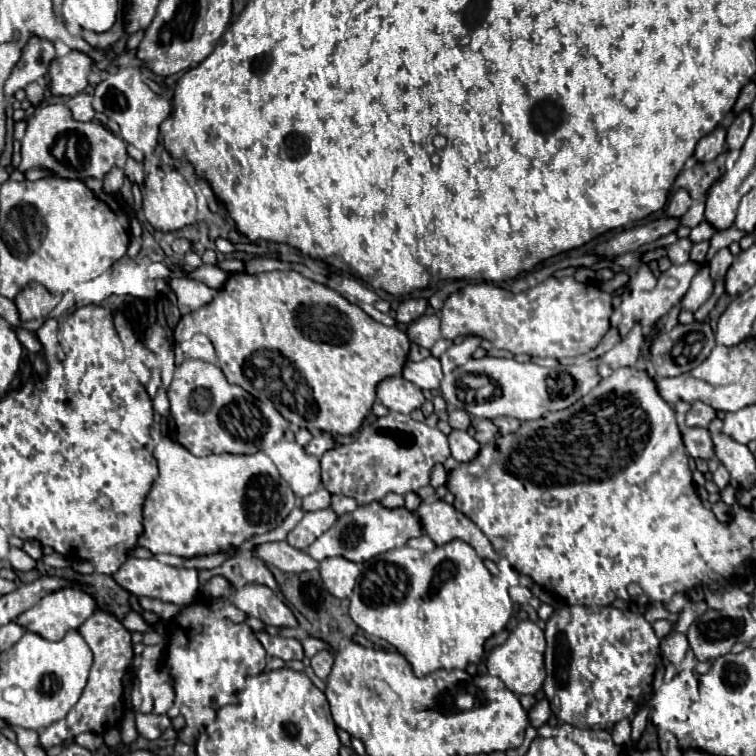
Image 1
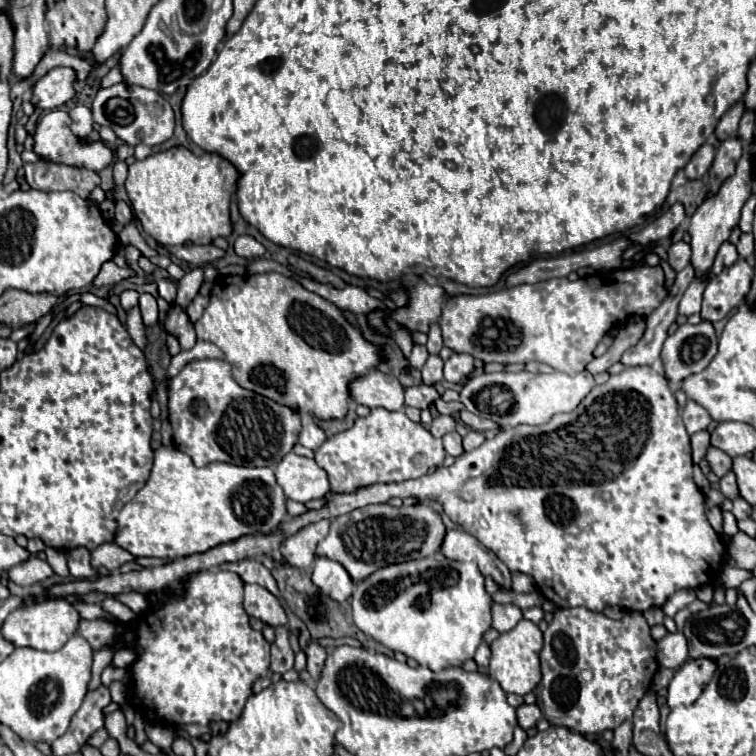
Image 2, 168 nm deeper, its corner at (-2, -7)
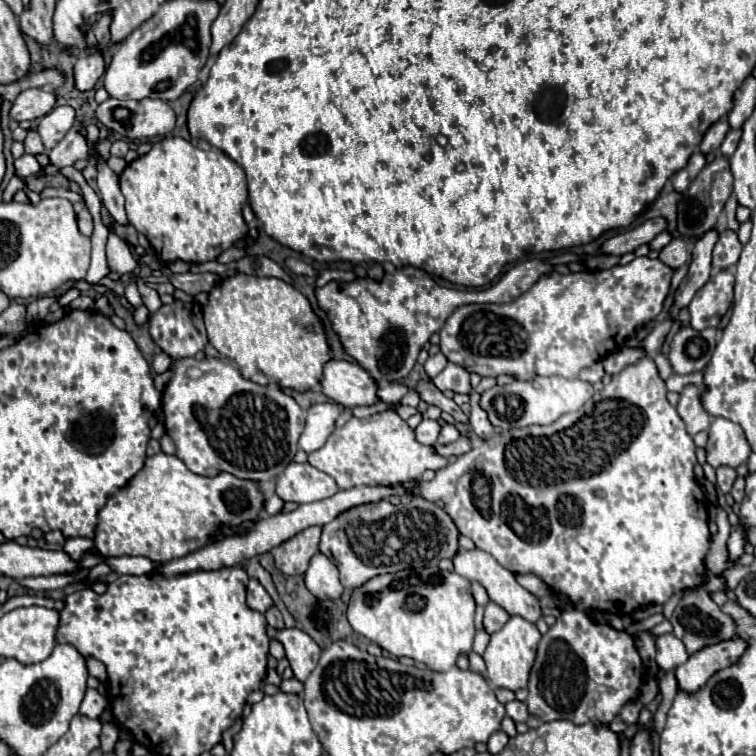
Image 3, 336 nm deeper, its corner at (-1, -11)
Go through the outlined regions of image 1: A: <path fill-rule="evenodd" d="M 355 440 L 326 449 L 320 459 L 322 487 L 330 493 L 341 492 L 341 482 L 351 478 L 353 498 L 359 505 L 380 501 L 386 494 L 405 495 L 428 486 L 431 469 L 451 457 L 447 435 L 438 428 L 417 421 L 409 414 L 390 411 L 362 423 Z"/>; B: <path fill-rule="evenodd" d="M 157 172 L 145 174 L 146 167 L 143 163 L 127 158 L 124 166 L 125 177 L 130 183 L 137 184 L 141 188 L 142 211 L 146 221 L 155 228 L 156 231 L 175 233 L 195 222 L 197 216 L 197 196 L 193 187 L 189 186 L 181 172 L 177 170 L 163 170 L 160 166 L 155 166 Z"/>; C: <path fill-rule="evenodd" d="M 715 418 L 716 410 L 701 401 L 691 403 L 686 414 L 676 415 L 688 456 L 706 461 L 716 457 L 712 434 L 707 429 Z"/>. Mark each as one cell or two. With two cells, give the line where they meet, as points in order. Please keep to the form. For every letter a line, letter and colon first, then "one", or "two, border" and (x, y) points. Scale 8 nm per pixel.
A: one
B: one
C: two, border (684, 415), (683, 419), (687, 425), (706, 428)

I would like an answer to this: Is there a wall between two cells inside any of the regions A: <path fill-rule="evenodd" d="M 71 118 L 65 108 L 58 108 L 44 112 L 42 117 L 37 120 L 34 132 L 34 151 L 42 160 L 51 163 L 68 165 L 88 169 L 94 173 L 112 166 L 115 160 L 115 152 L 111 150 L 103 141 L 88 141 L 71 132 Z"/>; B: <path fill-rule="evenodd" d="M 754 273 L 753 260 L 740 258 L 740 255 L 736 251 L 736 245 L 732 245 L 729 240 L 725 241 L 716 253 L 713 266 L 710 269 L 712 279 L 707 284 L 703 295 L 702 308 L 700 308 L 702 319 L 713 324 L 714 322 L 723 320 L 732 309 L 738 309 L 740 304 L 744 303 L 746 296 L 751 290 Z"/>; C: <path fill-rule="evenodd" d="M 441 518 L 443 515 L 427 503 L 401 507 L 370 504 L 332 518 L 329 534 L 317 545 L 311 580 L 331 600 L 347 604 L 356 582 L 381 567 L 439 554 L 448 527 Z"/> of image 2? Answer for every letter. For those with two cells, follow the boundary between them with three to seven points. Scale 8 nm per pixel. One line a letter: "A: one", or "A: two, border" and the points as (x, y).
A: one
B: two, border (740, 258), (731, 266), (723, 268), (712, 276)
C: two, border (316, 558), (318, 556), (326, 556), (336, 560), (355, 582)

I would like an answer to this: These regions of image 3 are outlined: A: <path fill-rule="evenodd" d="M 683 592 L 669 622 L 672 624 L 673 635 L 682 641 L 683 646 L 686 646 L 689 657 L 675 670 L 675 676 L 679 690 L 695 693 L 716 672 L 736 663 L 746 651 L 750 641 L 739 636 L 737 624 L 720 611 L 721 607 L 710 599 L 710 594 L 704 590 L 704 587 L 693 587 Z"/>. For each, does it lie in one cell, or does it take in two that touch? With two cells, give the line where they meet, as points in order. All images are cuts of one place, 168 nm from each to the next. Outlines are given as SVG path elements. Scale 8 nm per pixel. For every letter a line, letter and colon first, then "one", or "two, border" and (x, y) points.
A: two, border (738, 636), (715, 642), (712, 645), (703, 646), (695, 653), (689, 655)

